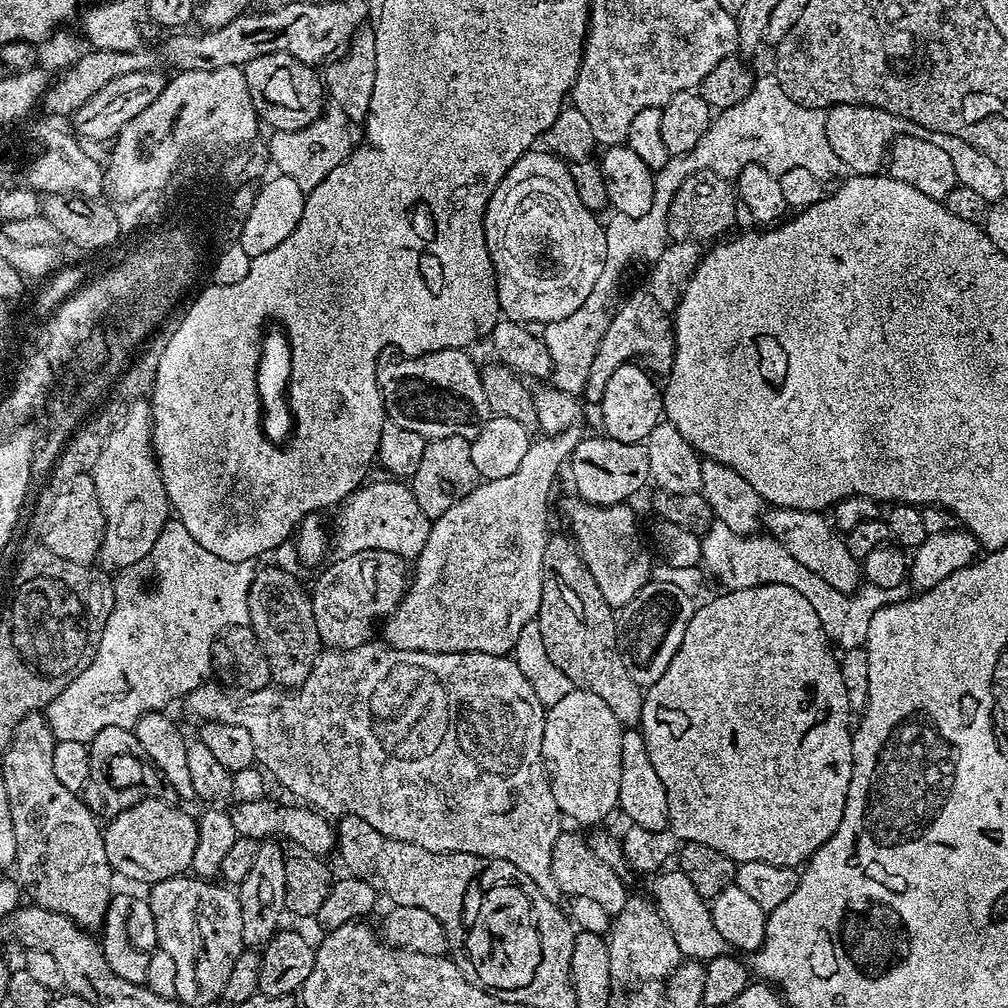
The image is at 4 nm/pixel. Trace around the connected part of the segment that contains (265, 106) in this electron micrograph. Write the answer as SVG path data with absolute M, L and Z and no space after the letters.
M275 52L254 58L249 64L243 65L242 71L246 78L246 86L250 90L250 98L257 117L263 123L265 120L270 127L277 128L280 134L297 132L310 126L314 121L320 119L326 108L326 85L321 73L313 65L298 62L296 58L285 52Z

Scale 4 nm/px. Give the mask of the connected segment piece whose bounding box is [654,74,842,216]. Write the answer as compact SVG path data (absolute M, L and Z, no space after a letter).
M769 74L761 80L759 77L747 99L733 108L723 109L713 119L694 150L684 156L669 156L666 166L655 173L660 179L660 192L654 192L656 216L660 216L660 212L668 212L678 186L682 186L684 179L695 172L713 172L735 181L746 166L757 164L777 174L801 168L821 178L838 175L842 172L842 165L838 154L830 150L824 118L825 113L821 109L804 108L786 98L775 75Z

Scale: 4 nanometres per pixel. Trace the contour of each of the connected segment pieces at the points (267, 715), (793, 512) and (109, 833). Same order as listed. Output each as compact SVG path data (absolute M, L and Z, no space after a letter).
M365 642L356 648L321 651L309 676L298 690L269 686L260 688L257 692L236 695L219 683L205 682L195 688L190 695L183 697L182 705L184 704L185 710L194 719L200 720L199 722L233 724L247 730L250 739L254 741L256 764L273 781L276 779L286 791L293 792L300 799L297 801L329 817L333 816L332 818L357 816L370 822L374 830L390 838L422 846L431 852L465 852L505 860L518 866L518 870L522 870L522 874L526 874L530 882L534 882L534 886L538 886L538 890L546 894L546 898L559 901L562 893L555 875L551 873L551 854L555 840L562 833L560 826L562 815L558 803L554 802L551 782L544 768L543 726L546 708L538 700L534 687L527 681L525 674L522 674L515 659L511 655L495 656L484 653L424 653L418 650L392 648L384 642L372 643Z
M769 507L763 513L762 524L773 539L790 550L790 558L798 558L798 562L802 562L806 570L814 570L814 574L830 582L830 586L834 586L839 592L852 594L861 587L862 576L858 571L857 557L855 560L851 550L839 540L841 537L834 531L827 515L797 508Z
M160 798L139 800L134 806L111 817L103 829L106 858L116 876L134 878L142 886L151 886L171 876L185 875L191 869L198 846L195 815L183 812Z

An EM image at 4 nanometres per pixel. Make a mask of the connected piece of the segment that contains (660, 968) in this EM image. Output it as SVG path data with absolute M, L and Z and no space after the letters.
M634 894L628 898L624 908L613 917L608 941L610 974L617 987L630 986L638 982L650 984L663 981L671 976L684 960L655 901L648 896L644 898Z

